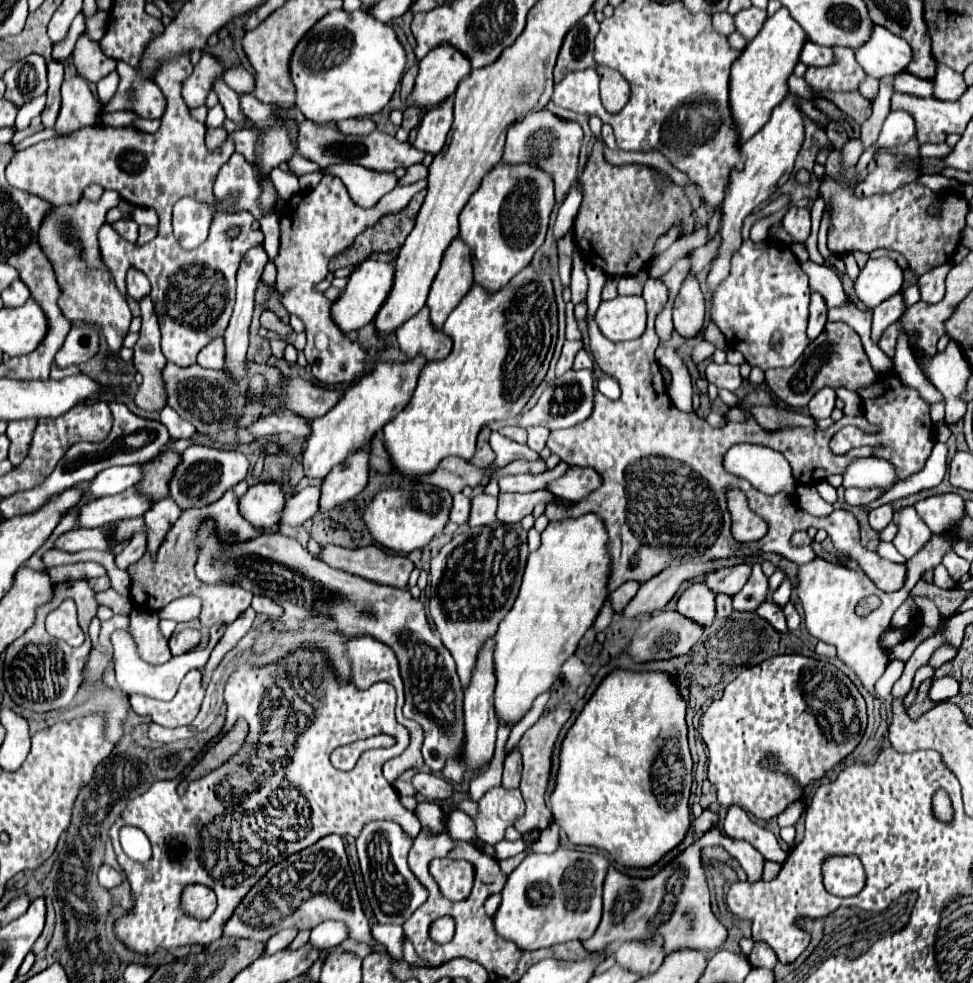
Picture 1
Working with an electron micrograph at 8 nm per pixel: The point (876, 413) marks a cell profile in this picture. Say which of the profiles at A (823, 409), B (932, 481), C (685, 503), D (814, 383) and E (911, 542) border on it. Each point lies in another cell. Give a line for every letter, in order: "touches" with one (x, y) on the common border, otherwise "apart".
A: apart
B: touches (919, 470)
C: touches (858, 428)
D: touches (867, 384)
E: apart

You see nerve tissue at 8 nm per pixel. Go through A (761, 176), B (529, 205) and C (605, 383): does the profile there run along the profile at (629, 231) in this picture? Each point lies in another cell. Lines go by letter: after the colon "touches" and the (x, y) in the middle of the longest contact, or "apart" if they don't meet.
A: apart
B: apart
C: apart

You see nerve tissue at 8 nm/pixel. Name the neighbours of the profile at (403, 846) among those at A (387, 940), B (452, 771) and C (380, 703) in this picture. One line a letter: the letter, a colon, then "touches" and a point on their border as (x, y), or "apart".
A: touches (392, 924)
B: apart
C: touches (388, 820)

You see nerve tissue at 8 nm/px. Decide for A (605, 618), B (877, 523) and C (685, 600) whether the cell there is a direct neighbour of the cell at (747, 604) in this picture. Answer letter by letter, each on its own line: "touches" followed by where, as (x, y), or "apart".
A: apart
B: apart
C: apart

